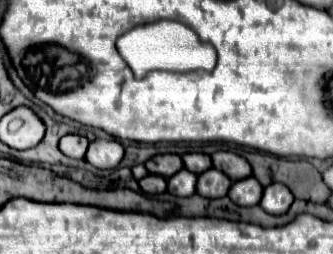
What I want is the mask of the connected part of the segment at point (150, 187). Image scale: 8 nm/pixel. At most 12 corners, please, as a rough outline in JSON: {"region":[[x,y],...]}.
{"region":[[148,174],[140,180],[146,194],[166,192],[166,178]]}

